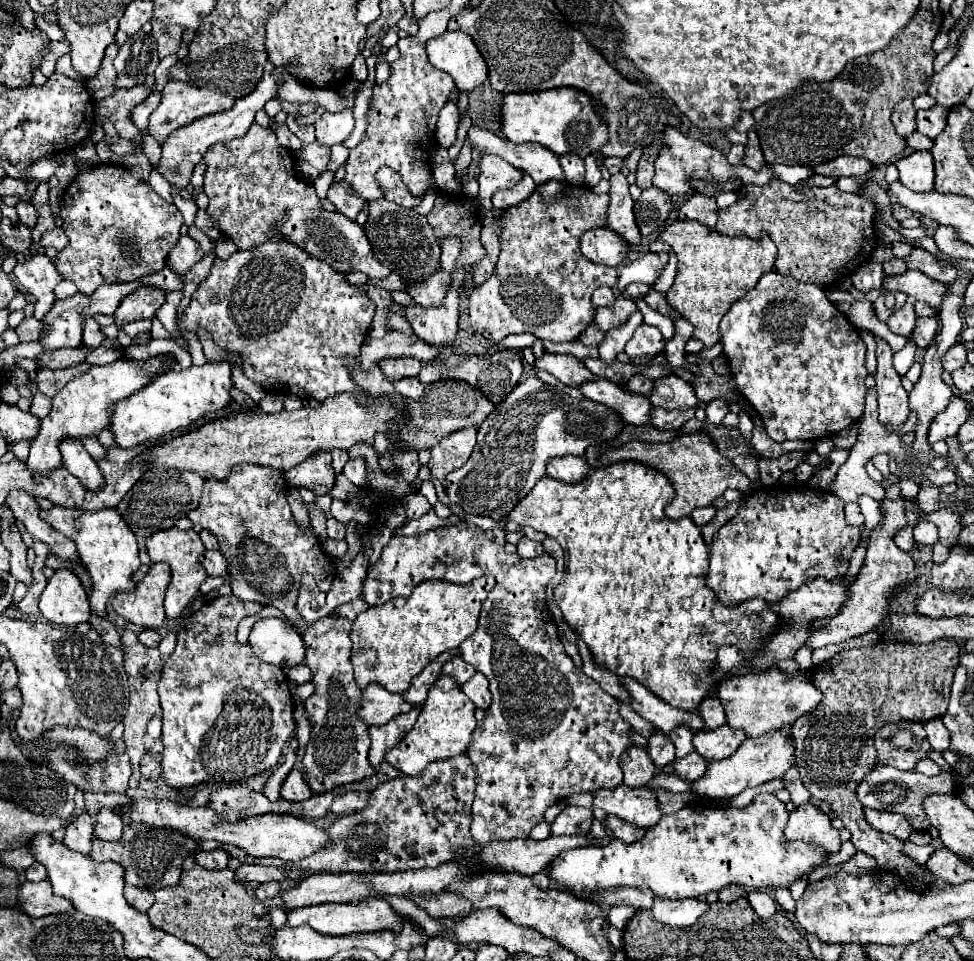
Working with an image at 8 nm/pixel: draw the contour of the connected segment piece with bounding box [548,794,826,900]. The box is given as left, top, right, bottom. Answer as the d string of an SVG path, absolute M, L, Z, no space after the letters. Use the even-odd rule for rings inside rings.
M760 794L746 808L712 808L702 804L686 806L674 814L664 816L664 820L660 820L656 826L652 826L652 830L648 830L640 840L632 844L624 844L622 840L612 838L604 846L584 846L562 852L554 860L554 868L548 870L548 878L578 898L618 886L650 888L656 896L670 900L698 898L708 892L718 892L728 884L742 884L748 890L760 890L768 886L788 888L796 878L820 866L826 856L818 846L788 842L784 836L786 822L786 806L774 794Z

